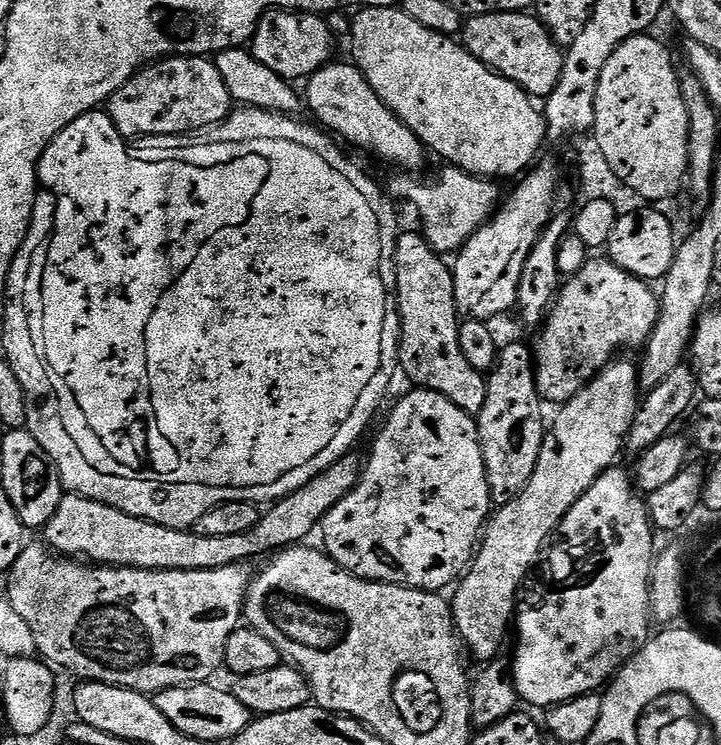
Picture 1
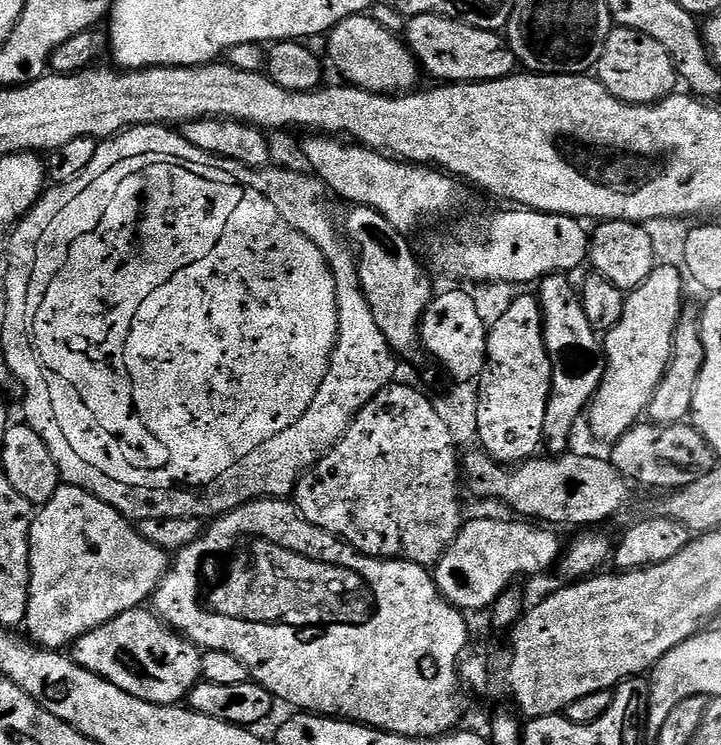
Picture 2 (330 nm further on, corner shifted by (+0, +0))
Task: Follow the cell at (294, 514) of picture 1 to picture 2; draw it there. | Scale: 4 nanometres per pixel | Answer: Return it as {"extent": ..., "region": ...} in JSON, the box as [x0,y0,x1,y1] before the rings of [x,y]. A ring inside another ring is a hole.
{"extent":[24,483,169,649],"region":[[[61,483],[52,497],[39,505],[28,535],[28,605],[24,615],[27,635],[42,648],[67,649],[89,629],[113,620],[120,612],[141,607],[169,567],[169,553],[142,538],[139,527],[123,512],[85,488]]]}

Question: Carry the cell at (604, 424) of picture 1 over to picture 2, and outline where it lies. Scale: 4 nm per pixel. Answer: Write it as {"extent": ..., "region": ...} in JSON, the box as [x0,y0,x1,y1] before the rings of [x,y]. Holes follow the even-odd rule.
{"extent":[586,262,683,438],"region":[[[660,262],[627,293],[621,320],[606,332],[602,340],[600,385],[586,409],[586,421],[594,435],[618,438],[637,423],[638,409],[641,411],[651,397],[651,390],[672,357],[672,335],[682,318],[683,279],[681,269]]]}

